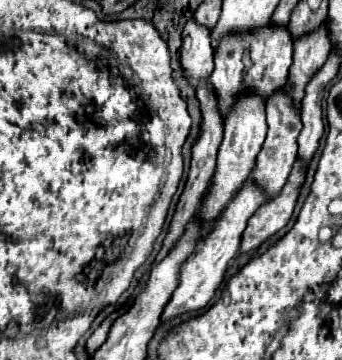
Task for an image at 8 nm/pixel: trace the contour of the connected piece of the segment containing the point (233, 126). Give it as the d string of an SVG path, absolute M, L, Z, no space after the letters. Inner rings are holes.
M241 92L237 96L237 102L231 104L227 118L225 118L225 136L223 136L223 142L219 146L217 170L213 174L209 194L201 206L201 218L205 220L205 224L209 224L221 212L221 208L229 202L229 198L247 180L247 176L255 164L255 158L265 142L265 134L267 134L265 98L261 94L255 94L255 92Z

